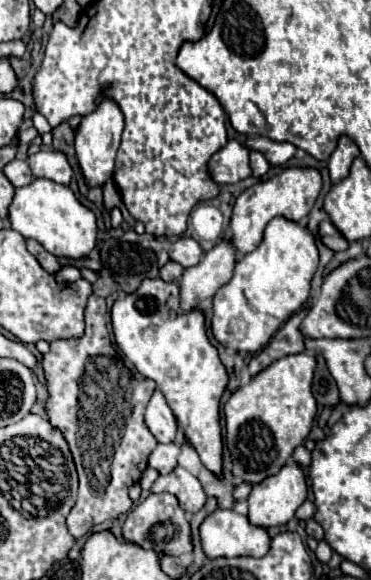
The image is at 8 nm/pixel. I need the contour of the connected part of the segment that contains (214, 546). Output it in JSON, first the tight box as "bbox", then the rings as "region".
{"bbox":[199,510,269,558],"region":[[[215,510],[211,512],[199,526],[199,536],[201,536],[201,546],[207,558],[235,558],[235,556],[253,556],[261,558],[269,550],[269,534],[265,528],[251,526],[247,516],[237,514],[235,510]]]}

